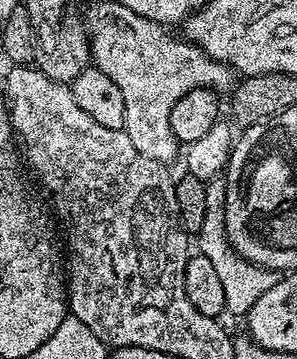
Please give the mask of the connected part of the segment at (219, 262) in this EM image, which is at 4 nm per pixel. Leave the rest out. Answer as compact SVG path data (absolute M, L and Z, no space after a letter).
M225 178L209 180L206 183L206 196L208 205L204 213L204 225L200 225L196 236L196 247L204 257L208 257L208 261L212 261L217 275L220 276L220 282L224 288L226 311L245 313L250 310L252 305L256 305L256 301L260 301L260 297L264 297L264 293L268 293L268 289L272 289L272 285L278 283L279 276L267 267L258 267L254 263L249 263L247 259L241 259L230 246L230 242L226 240L226 226L224 225Z

